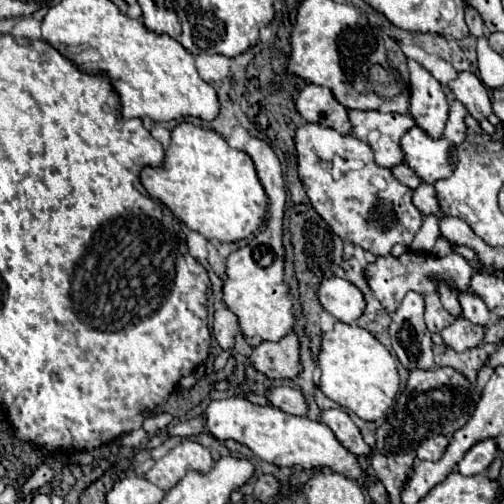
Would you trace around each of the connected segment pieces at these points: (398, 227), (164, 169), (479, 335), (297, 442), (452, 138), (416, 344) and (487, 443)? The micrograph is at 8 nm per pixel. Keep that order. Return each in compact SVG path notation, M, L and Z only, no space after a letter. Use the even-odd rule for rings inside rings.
M306 123L296 131L296 149L298 175L304 189L318 215L340 239L360 245L374 255L390 255L394 245L410 247L424 221L412 203L414 191L402 185L390 169L376 165L368 143L318 123Z
M178 123L172 129L172 141L170 141L170 147L166 149L164 165L156 169L146 167L140 179L150 197L160 199L182 223L186 223L190 229L198 231L206 239L218 239L218 241L246 239L264 223L264 217L268 211L268 195L260 185L260 179L250 155L230 147L220 133L212 129L196 127L192 123Z
M456 319L452 325L440 331L440 335L448 347L462 353L482 343L484 327L476 327L474 323L468 323L468 319Z
M230 397L224 401L212 401L204 413L204 425L206 431L212 433L216 439L224 441L224 439L234 439L240 441L242 445L246 445L258 459L274 463L278 467L296 467L300 465L302 469L328 469L332 473L342 473L348 479L356 481L358 485L366 487L368 485L368 477L362 475L362 467L358 463L358 457L348 451L332 433L332 429L328 425L324 425L322 421L312 421L308 417L296 417L290 413L284 413L278 407L262 407L262 405L254 405L248 399L242 397Z
M452 101L450 103L450 117L446 123L446 129L442 133L440 139L432 139L424 129L420 127L412 127L400 141L404 153L406 153L406 163L418 173L418 177L424 183L436 183L438 179L446 179L448 175L454 173L456 169L456 147L466 139L466 123L464 117L468 115L466 107L460 101Z
M406 293L402 305L392 313L388 327L392 351L406 369L432 367L432 339L424 325L424 299L420 293Z
M488 437L488 439L482 439L478 441L474 447L470 447L466 451L466 455L460 459L458 463L458 471L462 475L476 475L476 473L482 473L488 469L488 465L494 461L496 457L496 439Z

